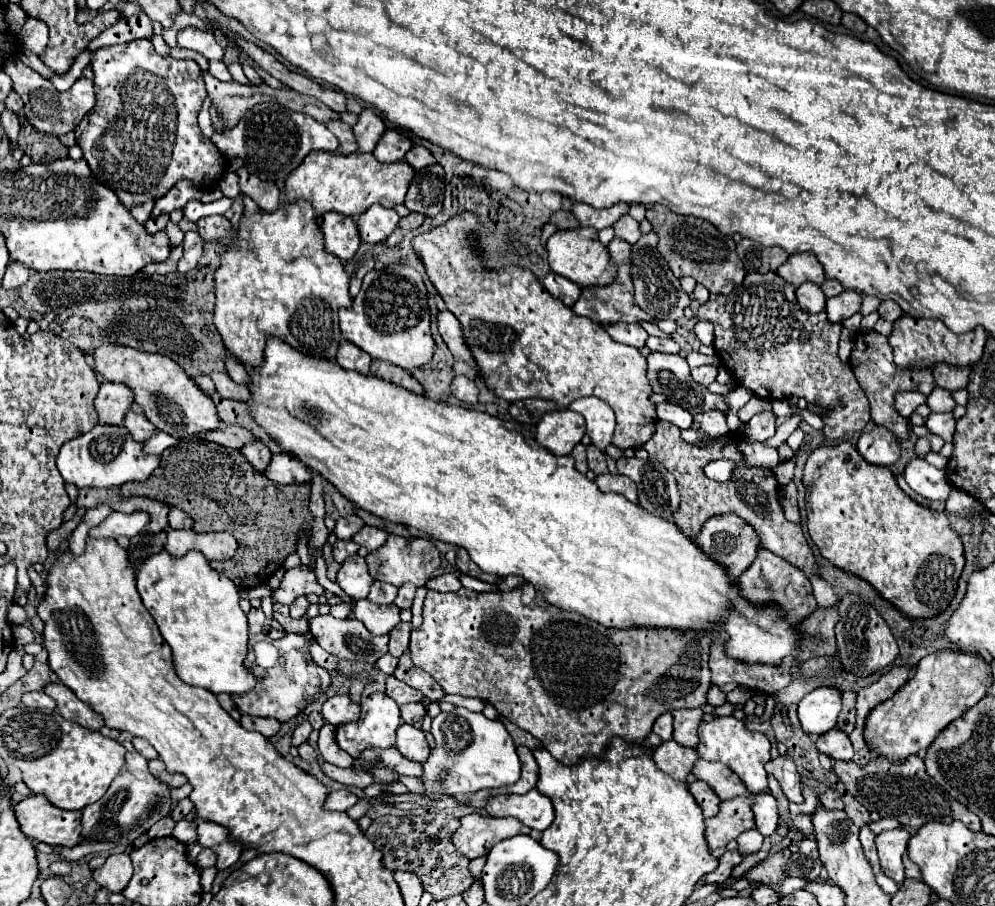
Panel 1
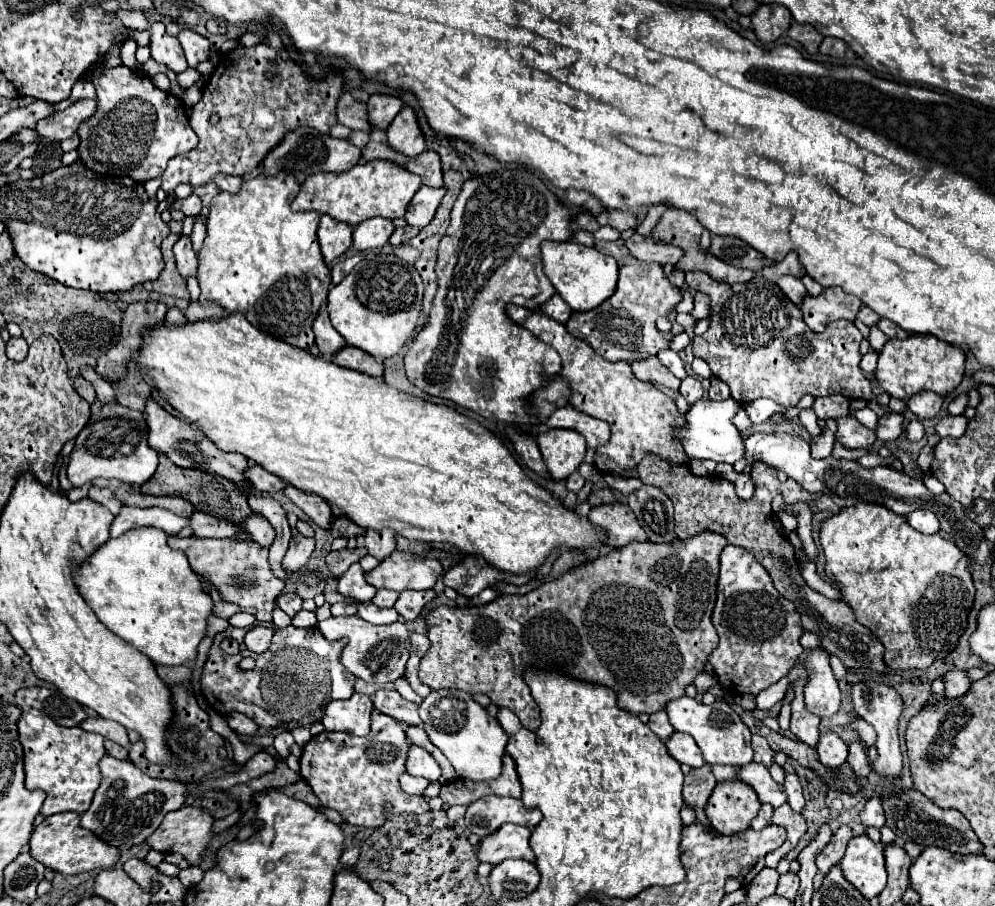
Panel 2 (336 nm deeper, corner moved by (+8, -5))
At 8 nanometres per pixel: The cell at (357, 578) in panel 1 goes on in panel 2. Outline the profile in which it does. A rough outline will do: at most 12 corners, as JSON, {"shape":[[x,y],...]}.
{"shape":[[356,563],[338,579],[338,593],[364,603],[376,589]]}

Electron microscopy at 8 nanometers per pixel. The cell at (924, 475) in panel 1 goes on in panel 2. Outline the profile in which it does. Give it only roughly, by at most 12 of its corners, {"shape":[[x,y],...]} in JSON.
{"shape":[[924,509],[908,515],[916,531],[924,535],[938,533],[936,515]]}

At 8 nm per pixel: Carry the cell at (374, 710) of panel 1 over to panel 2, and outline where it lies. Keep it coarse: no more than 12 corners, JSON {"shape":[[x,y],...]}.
{"shape":[[374,711],[365,737],[312,737],[300,775],[346,823],[426,813],[402,791],[410,743]]}

